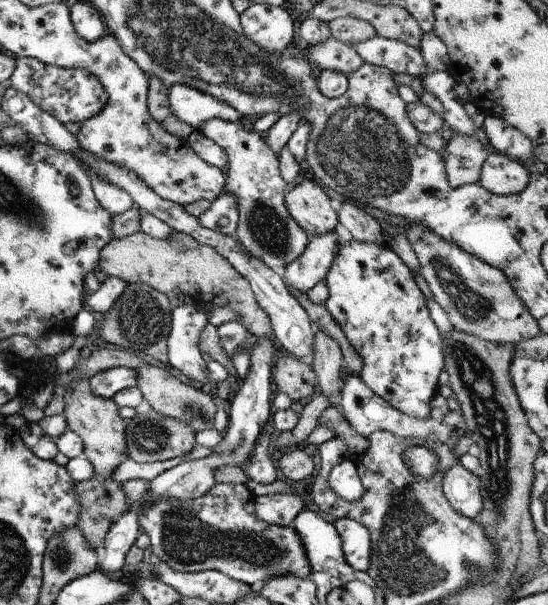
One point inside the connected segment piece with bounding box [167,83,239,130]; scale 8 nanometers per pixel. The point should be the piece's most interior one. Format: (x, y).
(193, 107)

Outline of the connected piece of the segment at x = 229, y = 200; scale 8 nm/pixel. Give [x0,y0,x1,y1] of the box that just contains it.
[197,192,238,237]

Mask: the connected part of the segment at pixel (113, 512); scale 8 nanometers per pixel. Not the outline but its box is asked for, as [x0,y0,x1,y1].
[76,478,128,551]

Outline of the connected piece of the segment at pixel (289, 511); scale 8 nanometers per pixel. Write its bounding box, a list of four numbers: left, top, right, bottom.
[253,493,305,526]

